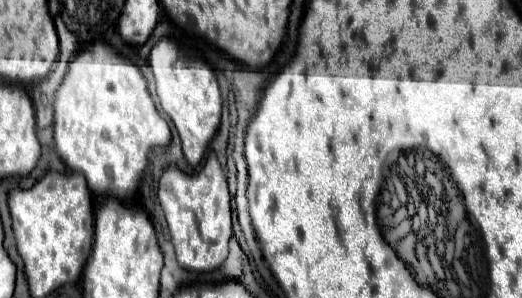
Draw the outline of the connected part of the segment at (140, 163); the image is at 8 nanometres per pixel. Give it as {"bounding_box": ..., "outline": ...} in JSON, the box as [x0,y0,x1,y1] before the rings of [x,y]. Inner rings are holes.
{"bounding_box":[55,42,171,200],"outline":[[[97,42],[69,62],[69,70],[55,92],[55,148],[71,170],[87,178],[93,194],[111,194],[121,200],[133,196],[147,168],[149,152],[169,144],[169,140],[171,130],[153,104],[147,78],[131,60],[123,58],[109,44]]]}

